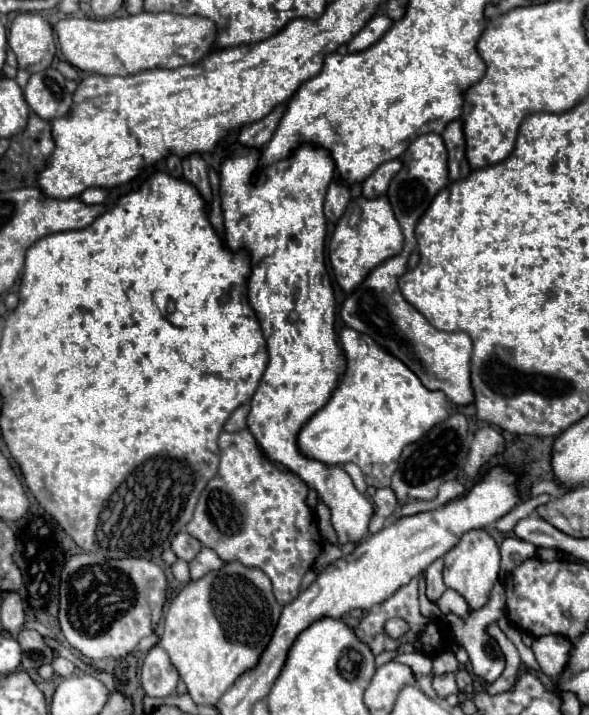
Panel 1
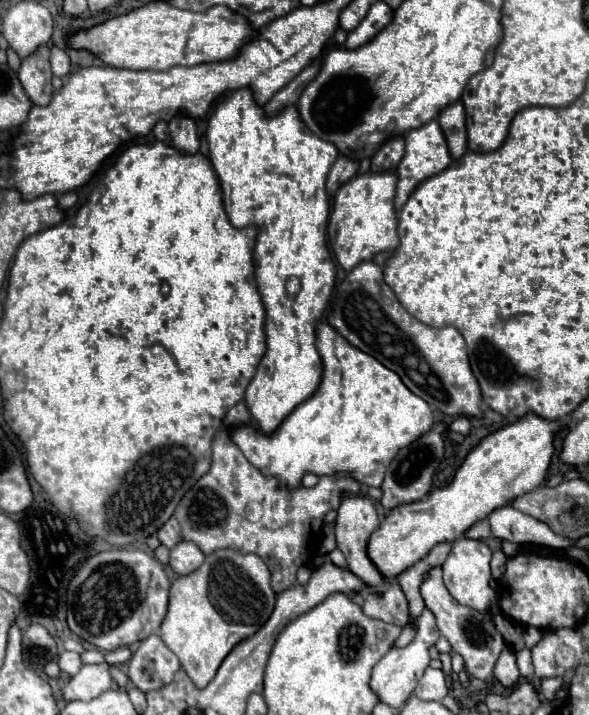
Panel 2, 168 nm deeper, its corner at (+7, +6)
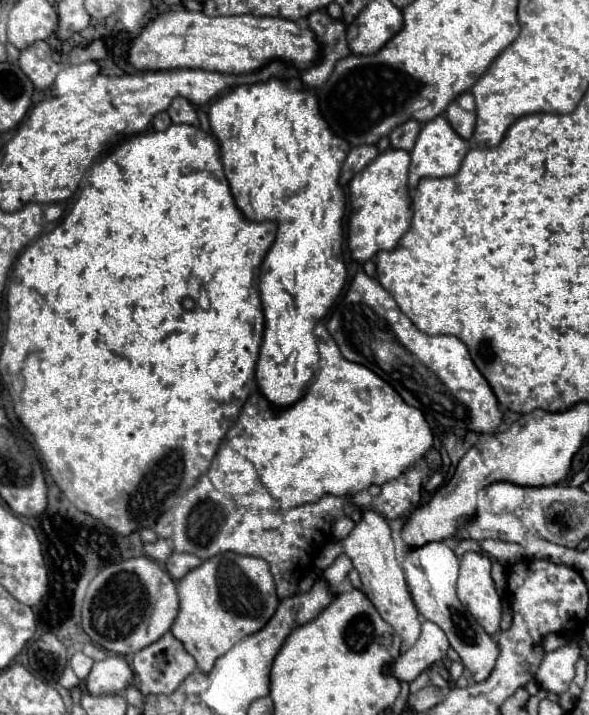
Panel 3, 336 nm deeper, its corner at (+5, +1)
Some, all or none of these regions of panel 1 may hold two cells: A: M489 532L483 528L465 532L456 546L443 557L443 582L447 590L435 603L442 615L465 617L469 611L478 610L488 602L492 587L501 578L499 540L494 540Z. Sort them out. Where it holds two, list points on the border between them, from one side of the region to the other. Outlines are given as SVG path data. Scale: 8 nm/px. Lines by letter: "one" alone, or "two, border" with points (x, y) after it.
A: two, border (447, 589), (455, 589), (463, 597), (469, 610)

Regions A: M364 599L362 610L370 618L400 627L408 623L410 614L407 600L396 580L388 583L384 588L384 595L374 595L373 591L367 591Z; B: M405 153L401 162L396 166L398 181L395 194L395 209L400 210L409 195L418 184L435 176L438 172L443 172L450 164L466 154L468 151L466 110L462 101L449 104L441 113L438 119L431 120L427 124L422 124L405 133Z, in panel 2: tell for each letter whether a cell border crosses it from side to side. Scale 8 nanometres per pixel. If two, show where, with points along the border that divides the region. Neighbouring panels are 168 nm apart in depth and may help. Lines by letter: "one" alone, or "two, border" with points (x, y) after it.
A: one
B: two, border (438, 119), (438, 124), (446, 140), (448, 150), (454, 159)

